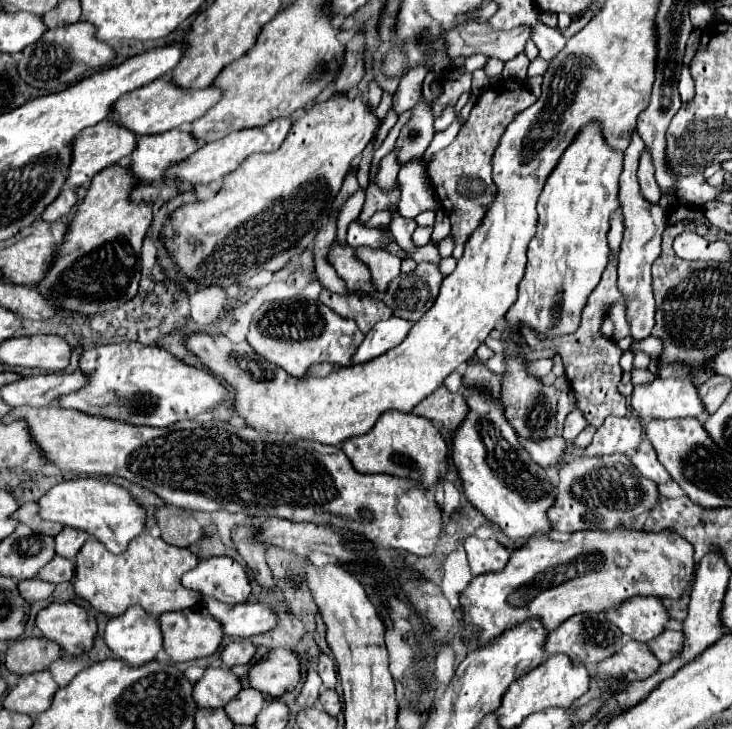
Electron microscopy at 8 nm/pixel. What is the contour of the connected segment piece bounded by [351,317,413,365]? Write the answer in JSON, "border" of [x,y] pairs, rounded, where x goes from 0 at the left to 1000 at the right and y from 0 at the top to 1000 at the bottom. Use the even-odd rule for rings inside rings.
{"border":[[[534,435],[529,440],[518,440],[496,465],[496,471],[490,473],[490,481],[485,481],[480,501],[493,501],[507,495],[510,490],[523,487],[526,481],[531,481],[534,476],[545,473],[551,468],[551,462],[559,457],[561,451],[561,440],[551,440],[545,435]]]}

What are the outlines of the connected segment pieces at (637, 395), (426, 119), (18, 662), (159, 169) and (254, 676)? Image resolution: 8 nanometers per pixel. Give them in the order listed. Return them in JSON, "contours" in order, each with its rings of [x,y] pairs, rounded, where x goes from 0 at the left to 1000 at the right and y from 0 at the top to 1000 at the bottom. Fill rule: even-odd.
{"contours":[[[[922,517],[895,520],[892,525],[867,531],[862,556],[878,575],[949,572],[960,580],[969,572],[952,534],[939,520]]],[[[575,133],[572,141],[561,150],[561,160],[551,171],[551,177],[540,193],[540,202],[537,202],[548,229],[581,210],[581,204],[586,202],[586,196],[592,193],[592,185],[594,185],[592,166],[594,163],[589,158],[589,147]]],[[[53,874],[26,877],[12,885],[7,898],[7,915],[15,923],[37,926],[64,918],[64,912],[81,901],[83,901],[83,890],[70,879]]],[[[234,177],[217,185],[193,185],[187,204],[179,210],[179,232],[195,248],[217,248],[228,226],[250,221],[269,204],[266,185],[250,177]]],[[[373,890],[340,915],[340,940],[378,959],[408,937],[408,907],[398,890]]]]}

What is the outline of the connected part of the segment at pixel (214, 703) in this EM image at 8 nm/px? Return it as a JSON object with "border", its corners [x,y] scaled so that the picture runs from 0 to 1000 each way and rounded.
{"border":[[[286,915],[280,926],[266,937],[266,964],[269,973],[307,970],[324,951],[329,940],[324,929],[307,915]]]}

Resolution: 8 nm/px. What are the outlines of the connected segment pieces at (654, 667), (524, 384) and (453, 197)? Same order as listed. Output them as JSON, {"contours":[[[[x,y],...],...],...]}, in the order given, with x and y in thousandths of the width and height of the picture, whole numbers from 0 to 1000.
{"contours":[[[[857,879],[846,896],[829,901],[829,907],[821,907],[813,915],[813,923],[829,934],[837,926],[851,926],[851,923],[857,934],[878,934],[895,926],[900,915],[903,915],[900,904],[889,896],[889,890],[881,882]]],[[[693,487],[693,512],[687,517],[684,547],[690,556],[690,575],[698,586],[717,602],[745,602],[761,597],[758,591],[758,564],[761,564],[761,536],[753,528],[739,525],[717,509],[717,495],[706,487]]],[[[684,108],[673,114],[671,122],[665,122],[646,144],[643,158],[635,174],[622,188],[622,193],[613,202],[594,210],[589,221],[586,229],[589,251],[605,254],[597,257],[597,267],[605,273],[608,289],[613,289],[616,320],[622,325],[622,344],[619,344],[622,355],[633,350],[638,328],[654,311],[657,300],[663,298],[665,287],[679,270],[676,251],[671,246],[671,232],[673,232],[673,207],[679,204],[684,185],[690,182],[693,171],[704,163],[704,158],[709,158],[709,152],[720,150],[734,139],[734,133],[717,119],[720,119],[717,114],[709,114],[704,108]]]]}

